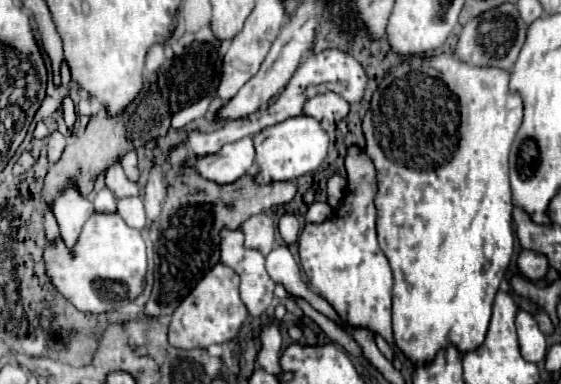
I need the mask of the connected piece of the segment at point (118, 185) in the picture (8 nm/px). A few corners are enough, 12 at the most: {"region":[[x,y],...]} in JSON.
{"region":[[120,164],[106,172],[106,186],[116,198],[138,196]]}

